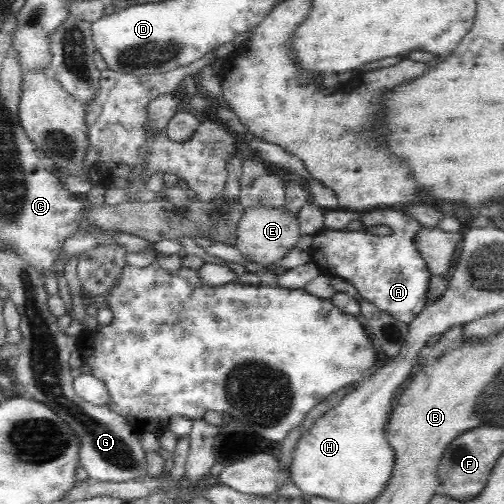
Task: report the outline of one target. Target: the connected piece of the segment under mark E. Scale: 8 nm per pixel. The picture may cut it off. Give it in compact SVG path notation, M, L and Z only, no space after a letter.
M256 205L247 208L238 223L237 241L235 247L240 251L244 260L256 265L268 267L278 260L282 260L286 254L294 250L301 230L299 222L288 213L286 207L272 208L268 205Z

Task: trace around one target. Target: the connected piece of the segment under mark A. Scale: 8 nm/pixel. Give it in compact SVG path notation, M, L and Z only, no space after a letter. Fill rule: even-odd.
M402 208L365 212L361 221L364 224L363 231L325 229L314 235L310 260L316 263L323 273L348 280L362 300L387 312L392 319L407 326L420 316L420 312L427 305L431 272L415 243L416 235L423 226L407 212L403 212ZM372 226L388 226L392 232L386 236L370 234L366 228Z

